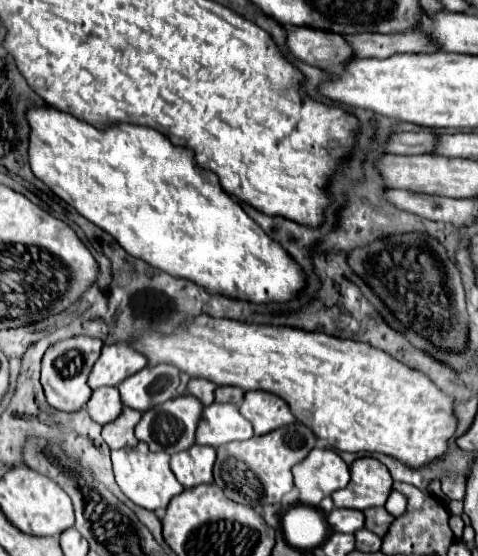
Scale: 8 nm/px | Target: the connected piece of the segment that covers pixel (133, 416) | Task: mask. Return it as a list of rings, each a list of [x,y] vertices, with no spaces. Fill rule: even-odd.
[[[124,407],[120,417],[112,423],[106,423],[102,427],[102,437],[108,443],[110,449],[122,449],[122,447],[134,447],[138,443],[134,435],[134,425],[140,421],[142,413],[134,411],[130,407]]]

